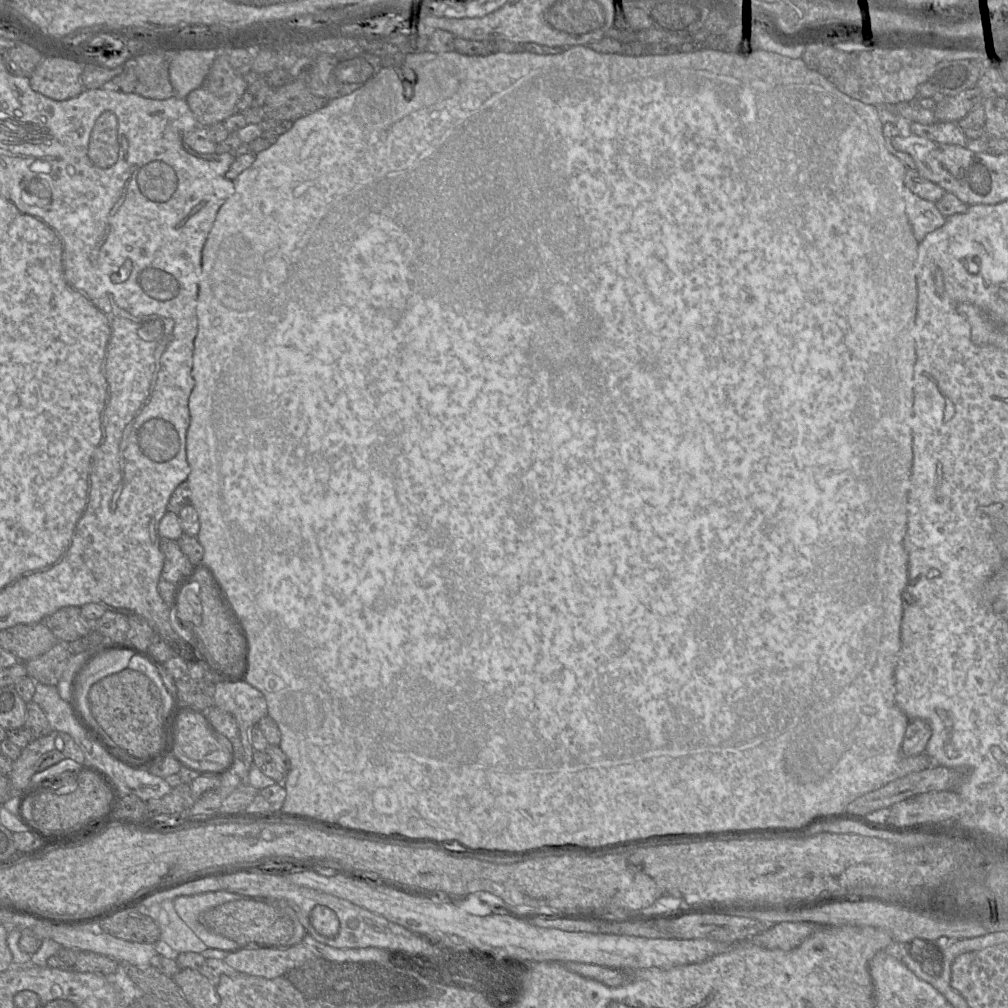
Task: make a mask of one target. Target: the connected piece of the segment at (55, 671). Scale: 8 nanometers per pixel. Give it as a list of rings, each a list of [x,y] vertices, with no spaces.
[[[57,641],[46,653],[25,662],[27,675],[36,683],[57,686],[71,655],[68,643]]]

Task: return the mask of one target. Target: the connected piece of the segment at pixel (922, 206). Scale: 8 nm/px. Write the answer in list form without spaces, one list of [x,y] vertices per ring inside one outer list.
[[[904,187],[906,214],[913,233],[918,242],[922,242],[926,235],[943,226],[947,217],[941,214],[936,203],[923,199]]]

